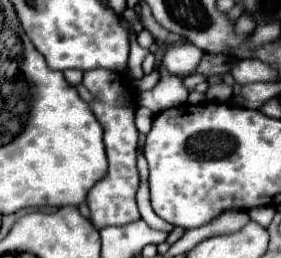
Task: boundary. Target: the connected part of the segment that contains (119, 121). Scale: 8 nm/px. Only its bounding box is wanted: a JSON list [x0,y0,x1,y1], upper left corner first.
[83,68,141,230]

